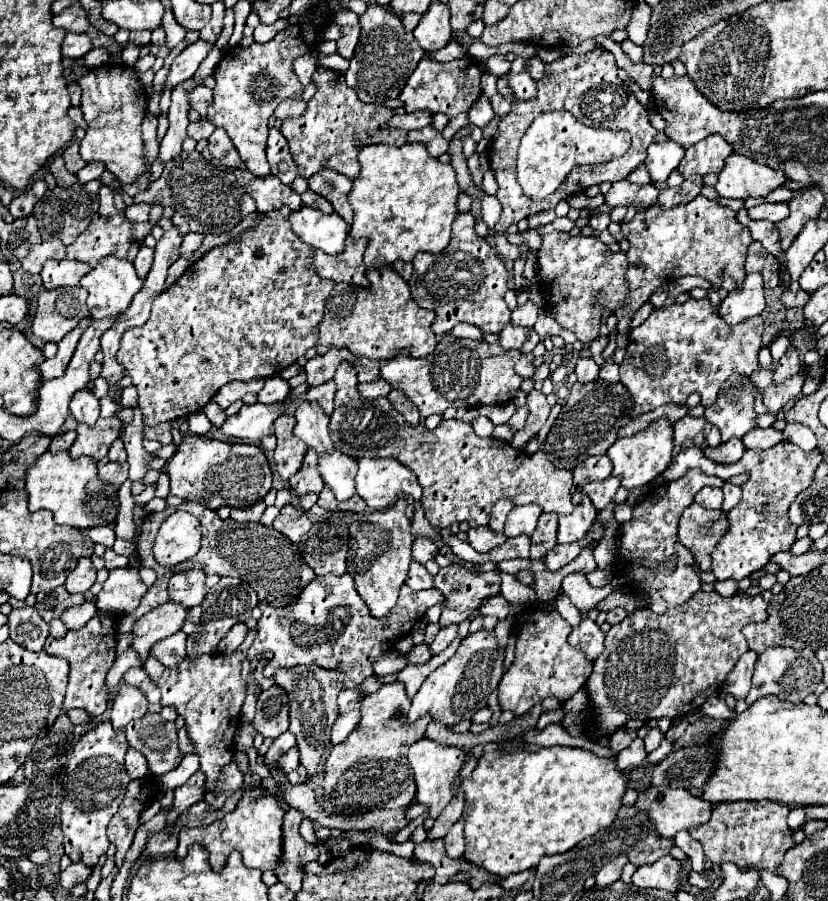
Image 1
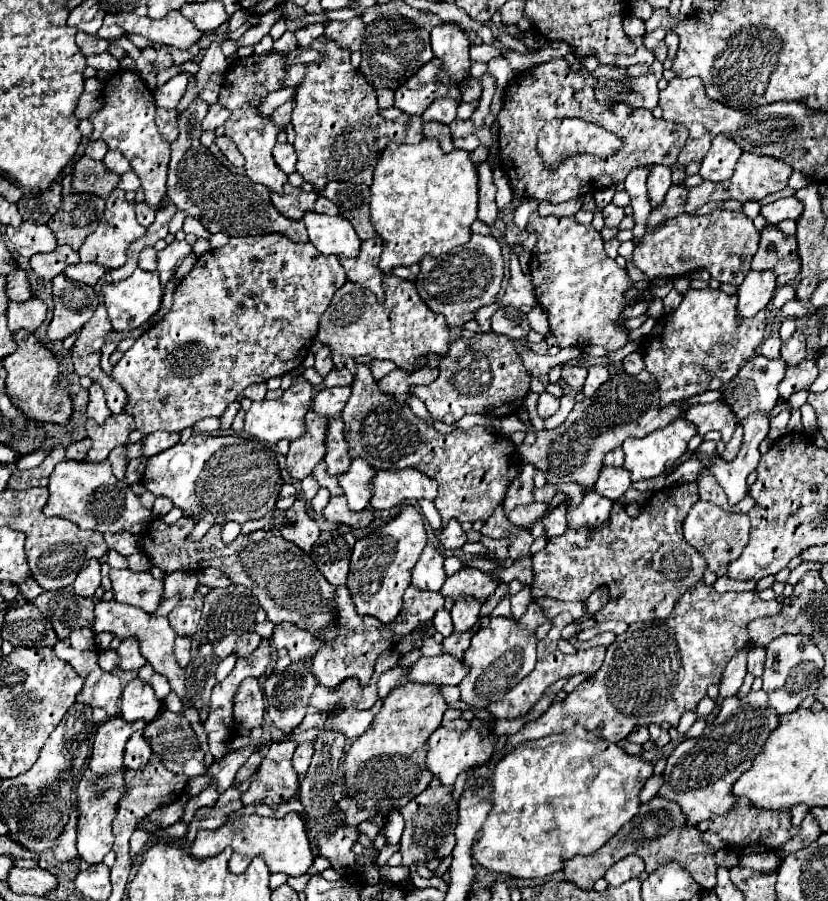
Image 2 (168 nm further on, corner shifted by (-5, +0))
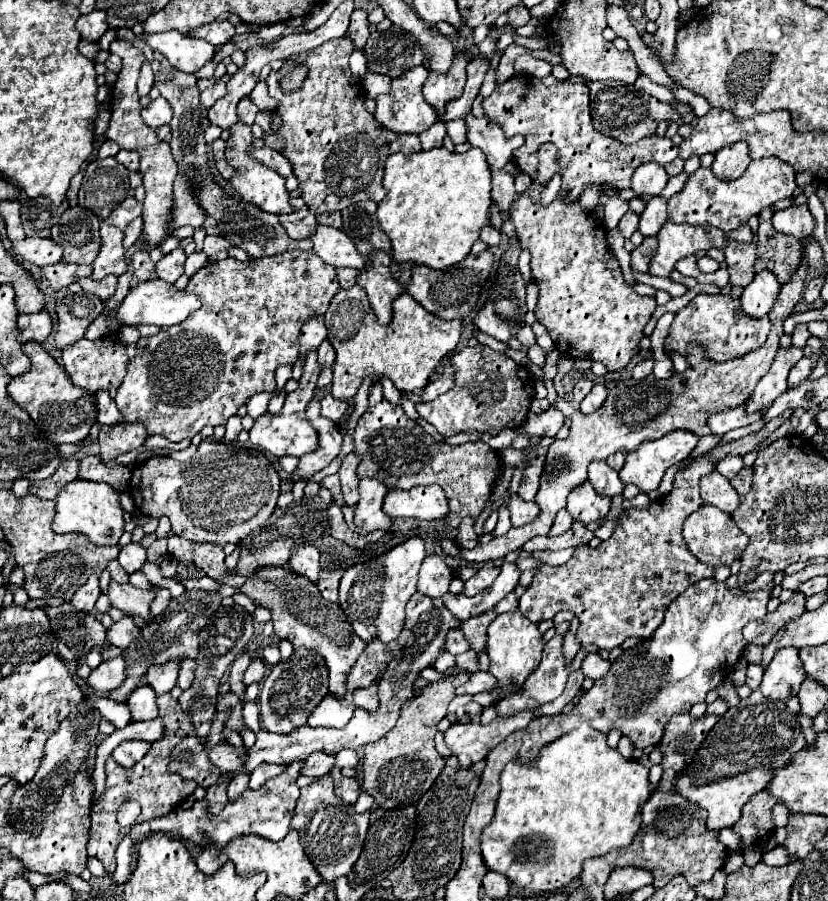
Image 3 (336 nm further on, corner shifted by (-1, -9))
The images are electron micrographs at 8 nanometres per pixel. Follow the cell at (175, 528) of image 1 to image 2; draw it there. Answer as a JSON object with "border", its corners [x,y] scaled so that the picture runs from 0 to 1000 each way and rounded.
{"border":[[[233,481],[226,492],[214,492],[202,501],[180,507],[170,536],[187,552],[204,552],[222,572],[236,576],[228,600],[240,600],[260,580],[298,580],[318,576],[332,565],[339,547],[339,523],[332,503],[310,489],[293,485],[260,485],[250,481]]]}

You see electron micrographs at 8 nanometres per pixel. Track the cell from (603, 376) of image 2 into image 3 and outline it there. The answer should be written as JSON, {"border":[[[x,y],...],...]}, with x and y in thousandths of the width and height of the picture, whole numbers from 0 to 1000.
{"border":[[[719,426],[719,428],[714,431],[714,435],[702,444],[702,448],[699,448],[702,457],[704,457],[704,459],[716,459],[716,457],[728,448],[731,440],[733,440],[733,431],[731,431],[728,426]]]}

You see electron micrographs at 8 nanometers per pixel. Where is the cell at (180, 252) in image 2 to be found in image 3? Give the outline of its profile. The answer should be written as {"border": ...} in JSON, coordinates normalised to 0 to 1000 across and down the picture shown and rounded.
{"border":[[[211,275],[209,280],[199,282],[190,293],[187,293],[187,300],[190,300],[190,306],[204,315],[209,315],[219,304],[221,304],[221,293],[223,293],[223,280],[221,275]]]}

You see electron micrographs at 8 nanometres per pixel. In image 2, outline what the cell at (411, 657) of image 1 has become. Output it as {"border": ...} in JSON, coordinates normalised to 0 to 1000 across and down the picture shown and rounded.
{"border":[[[566,698],[566,700],[547,703],[545,707],[540,707],[540,709],[535,711],[537,725],[542,725],[542,727],[547,727],[547,729],[552,729],[552,731],[557,731],[557,729],[559,729],[559,725],[564,723],[564,718],[566,718],[566,711],[569,711],[571,703],[574,703],[574,700],[571,700],[571,698]]]}

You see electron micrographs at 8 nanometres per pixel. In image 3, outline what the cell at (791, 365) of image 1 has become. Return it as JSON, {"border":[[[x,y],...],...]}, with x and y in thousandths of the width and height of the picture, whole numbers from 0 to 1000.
{"border":[[[965,360],[963,364],[960,364],[960,368],[958,368],[958,386],[972,386],[972,380],[975,380],[975,375],[977,375],[977,366],[975,366],[975,362],[972,360]]]}

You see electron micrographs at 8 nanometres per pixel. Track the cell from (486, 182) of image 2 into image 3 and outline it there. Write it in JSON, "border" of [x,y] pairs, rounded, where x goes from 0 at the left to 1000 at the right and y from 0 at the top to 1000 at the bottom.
{"border":[[[588,249],[588,251],[583,251],[583,255],[581,255],[581,262],[579,262],[588,273],[600,273],[603,271],[603,266],[605,266],[605,257],[598,253],[598,251],[593,251],[593,249]]]}

